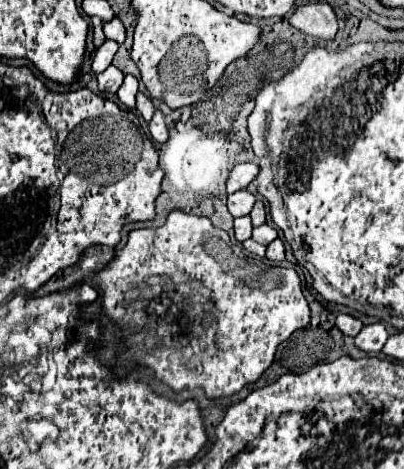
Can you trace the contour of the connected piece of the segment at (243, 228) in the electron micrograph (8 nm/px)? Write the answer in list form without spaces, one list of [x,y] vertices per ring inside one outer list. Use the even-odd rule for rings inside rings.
[[[241,216],[241,218],[235,218],[235,238],[237,242],[245,242],[251,238],[251,218],[249,216]]]

